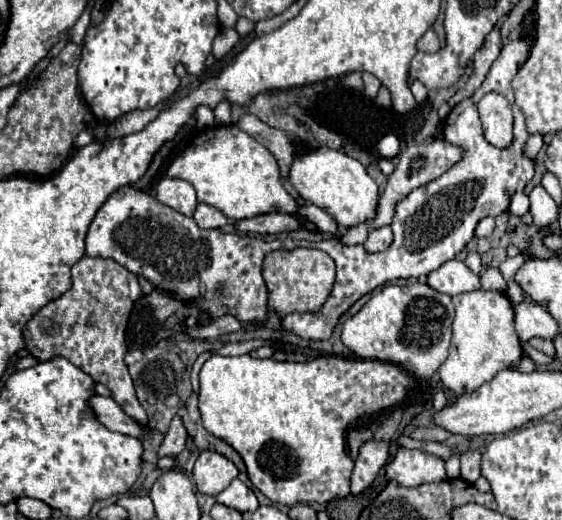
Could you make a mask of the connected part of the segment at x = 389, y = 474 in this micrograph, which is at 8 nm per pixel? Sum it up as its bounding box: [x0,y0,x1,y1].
[384,447,446,487]

